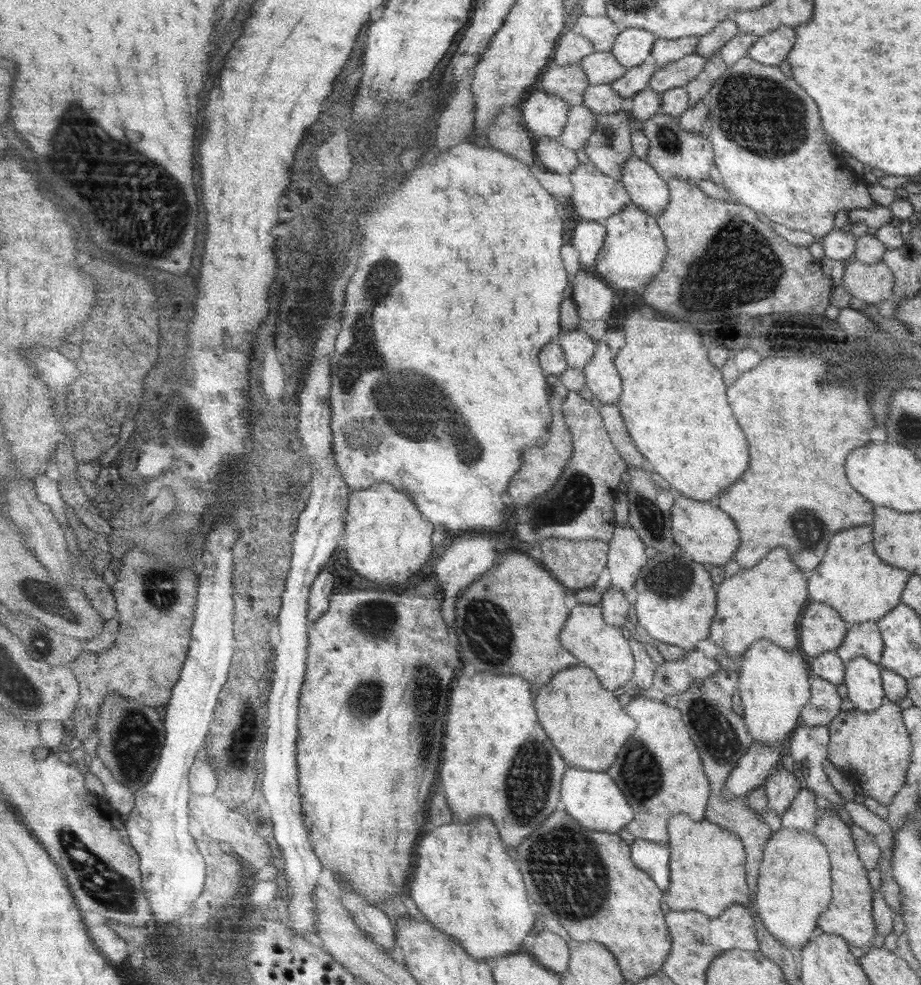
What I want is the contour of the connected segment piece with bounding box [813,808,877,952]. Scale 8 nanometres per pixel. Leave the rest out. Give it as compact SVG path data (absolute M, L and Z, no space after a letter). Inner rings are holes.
M824 808L816 820L813 834L828 849L831 862L832 896L828 908L818 917L817 925L828 934L836 934L850 946L858 946L868 951L872 939L877 935L873 913L871 884L868 883L867 870L859 859L858 851L851 834L851 827L844 823L839 809Z

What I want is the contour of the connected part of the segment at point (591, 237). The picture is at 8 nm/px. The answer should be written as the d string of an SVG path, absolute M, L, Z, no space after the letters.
M581 220L574 232L573 244L582 253L584 268L596 268L602 249L605 247L609 229L594 220Z

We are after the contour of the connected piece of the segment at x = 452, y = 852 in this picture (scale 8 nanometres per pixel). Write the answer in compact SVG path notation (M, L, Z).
M490 816L482 820L466 823L448 824L428 832L422 838L418 848L418 870L413 873L414 880L410 882L409 892L420 906L420 910L428 916L428 920L442 932L456 936L465 945L466 950L478 960L499 958L519 953L524 948L524 940L532 934L536 926L536 912L532 910L528 888L524 882L524 874L510 856L506 844L500 838L500 830Z

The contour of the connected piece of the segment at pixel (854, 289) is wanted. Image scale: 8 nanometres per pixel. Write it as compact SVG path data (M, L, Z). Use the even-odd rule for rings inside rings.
M854 260L845 267L842 282L857 305L880 303L892 298L895 276L883 261L864 264Z

